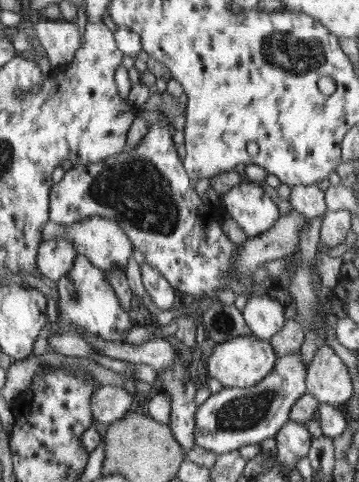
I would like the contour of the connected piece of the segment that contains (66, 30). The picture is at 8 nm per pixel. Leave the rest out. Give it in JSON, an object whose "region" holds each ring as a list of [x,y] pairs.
{"region":[[[35,19],[34,28],[52,69],[67,66],[74,60],[74,55],[80,50],[82,42],[76,22]]]}

